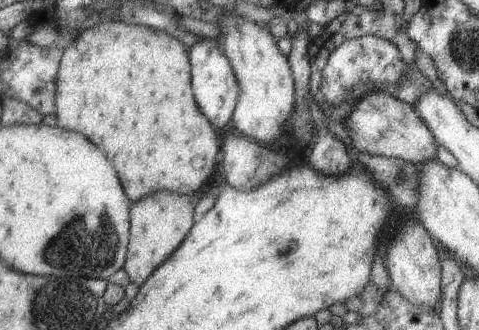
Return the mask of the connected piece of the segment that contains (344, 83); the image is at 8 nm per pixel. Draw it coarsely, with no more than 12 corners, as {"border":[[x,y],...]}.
{"border":[[393,42],[341,44],[322,71],[327,104],[401,85],[411,68]]}

